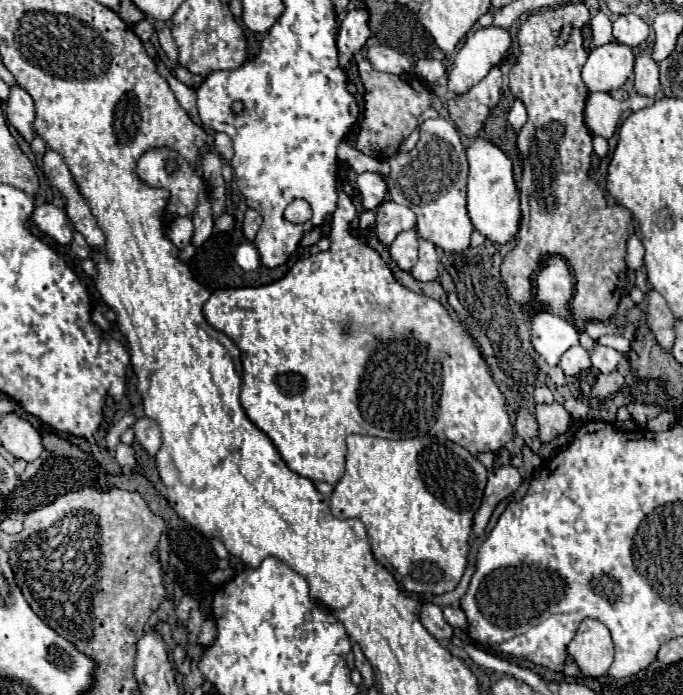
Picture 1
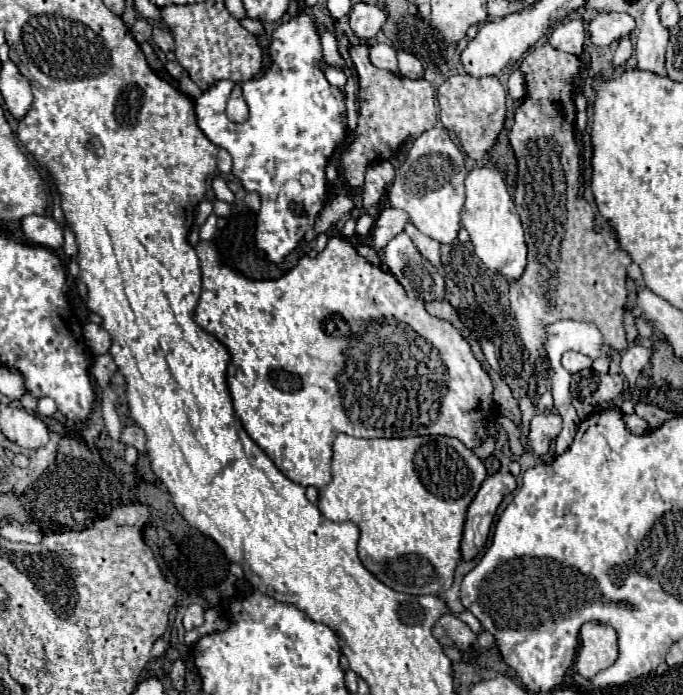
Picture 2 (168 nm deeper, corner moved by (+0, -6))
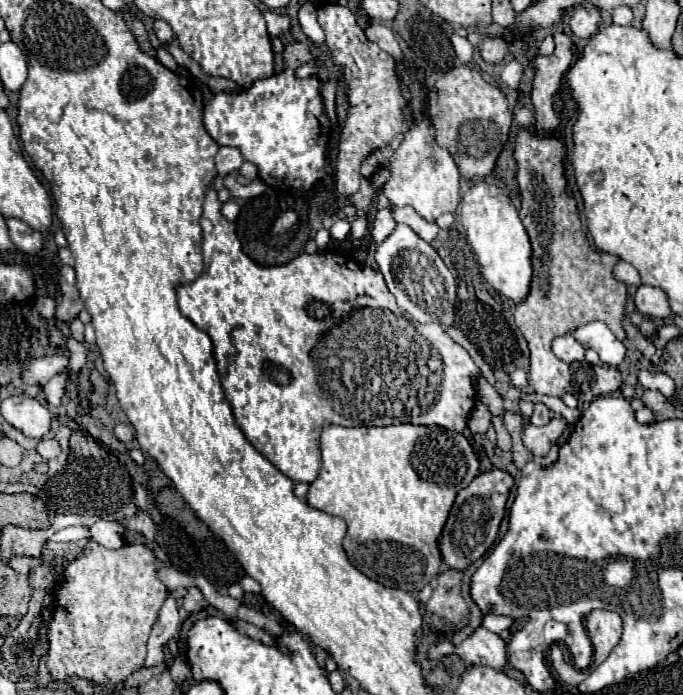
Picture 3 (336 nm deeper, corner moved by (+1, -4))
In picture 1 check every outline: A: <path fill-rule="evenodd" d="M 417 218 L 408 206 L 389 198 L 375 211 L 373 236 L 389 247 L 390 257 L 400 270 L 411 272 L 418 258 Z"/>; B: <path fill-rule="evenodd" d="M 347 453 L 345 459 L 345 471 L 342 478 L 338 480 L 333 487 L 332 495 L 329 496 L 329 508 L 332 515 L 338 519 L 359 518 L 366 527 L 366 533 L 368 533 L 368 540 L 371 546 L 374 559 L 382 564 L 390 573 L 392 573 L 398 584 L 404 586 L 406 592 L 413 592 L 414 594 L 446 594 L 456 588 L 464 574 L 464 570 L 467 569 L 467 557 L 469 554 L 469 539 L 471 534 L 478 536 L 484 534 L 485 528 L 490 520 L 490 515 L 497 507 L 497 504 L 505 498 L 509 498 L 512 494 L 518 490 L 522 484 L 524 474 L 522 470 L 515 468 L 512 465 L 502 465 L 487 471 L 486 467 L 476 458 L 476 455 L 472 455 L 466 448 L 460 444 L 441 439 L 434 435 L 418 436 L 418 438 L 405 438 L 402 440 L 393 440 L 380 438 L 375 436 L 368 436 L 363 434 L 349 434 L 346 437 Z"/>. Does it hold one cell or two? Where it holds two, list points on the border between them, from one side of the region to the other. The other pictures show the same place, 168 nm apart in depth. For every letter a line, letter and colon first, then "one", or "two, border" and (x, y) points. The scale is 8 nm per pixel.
A: two, border (414, 229), (402, 231), (389, 246)
B: two, border (489, 471), (486, 474), (481, 501), (473, 514), (471, 524), (473, 533)

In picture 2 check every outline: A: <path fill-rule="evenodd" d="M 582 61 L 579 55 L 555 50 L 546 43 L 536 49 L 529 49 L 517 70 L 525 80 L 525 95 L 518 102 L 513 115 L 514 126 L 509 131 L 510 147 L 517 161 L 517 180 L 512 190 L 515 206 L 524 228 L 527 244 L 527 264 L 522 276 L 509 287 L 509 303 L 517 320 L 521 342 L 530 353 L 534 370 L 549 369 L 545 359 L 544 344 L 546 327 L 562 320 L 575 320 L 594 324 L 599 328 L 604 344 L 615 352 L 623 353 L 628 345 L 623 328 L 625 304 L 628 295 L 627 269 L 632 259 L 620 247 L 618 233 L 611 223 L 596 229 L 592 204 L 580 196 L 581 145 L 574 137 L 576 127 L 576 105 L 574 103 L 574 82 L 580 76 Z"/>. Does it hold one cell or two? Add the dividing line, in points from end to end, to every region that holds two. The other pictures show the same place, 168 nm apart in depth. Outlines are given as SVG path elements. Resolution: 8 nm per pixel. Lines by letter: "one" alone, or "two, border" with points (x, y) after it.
A: one

